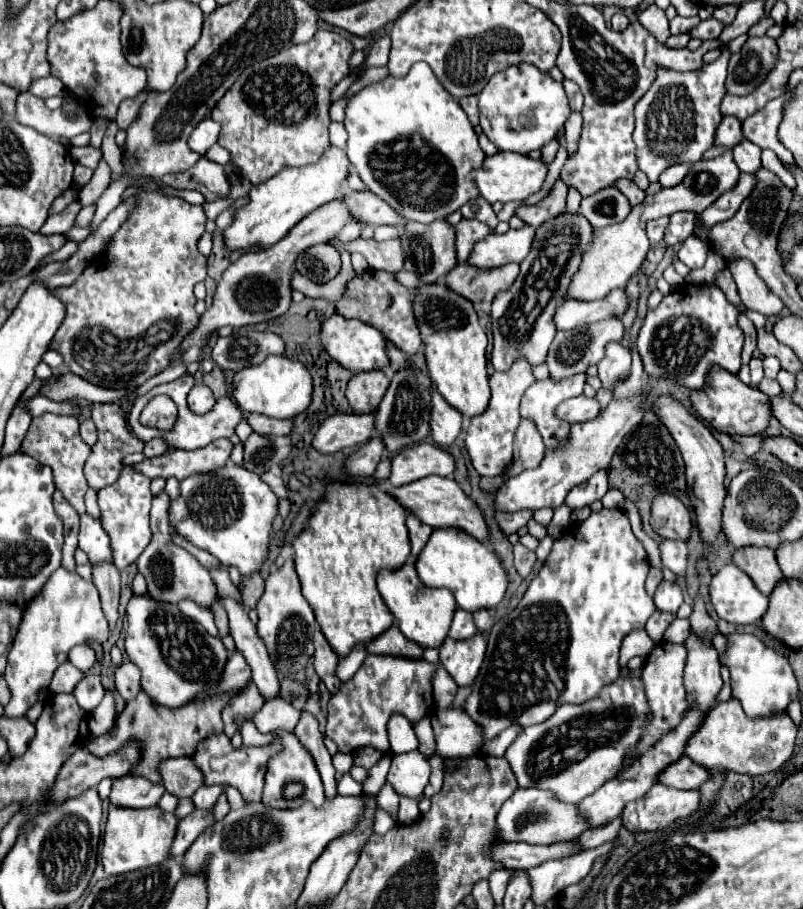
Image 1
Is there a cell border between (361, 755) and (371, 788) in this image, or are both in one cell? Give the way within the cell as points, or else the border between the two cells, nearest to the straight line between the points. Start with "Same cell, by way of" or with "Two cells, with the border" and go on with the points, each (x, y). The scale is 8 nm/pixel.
Two cells, with the border (368, 769), (371, 769), (373, 766), (375, 766), (375, 764), (379, 762), (382, 756), (384, 756)

